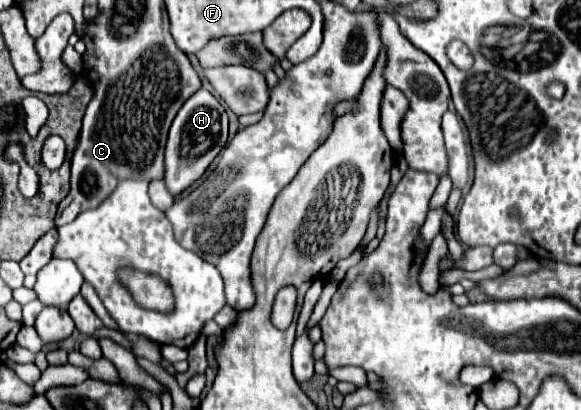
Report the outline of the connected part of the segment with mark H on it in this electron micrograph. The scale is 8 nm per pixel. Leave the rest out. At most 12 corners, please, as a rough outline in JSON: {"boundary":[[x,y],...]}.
{"boundary":[[201,88],[165,146],[167,190],[197,182],[227,142],[227,112]]}

